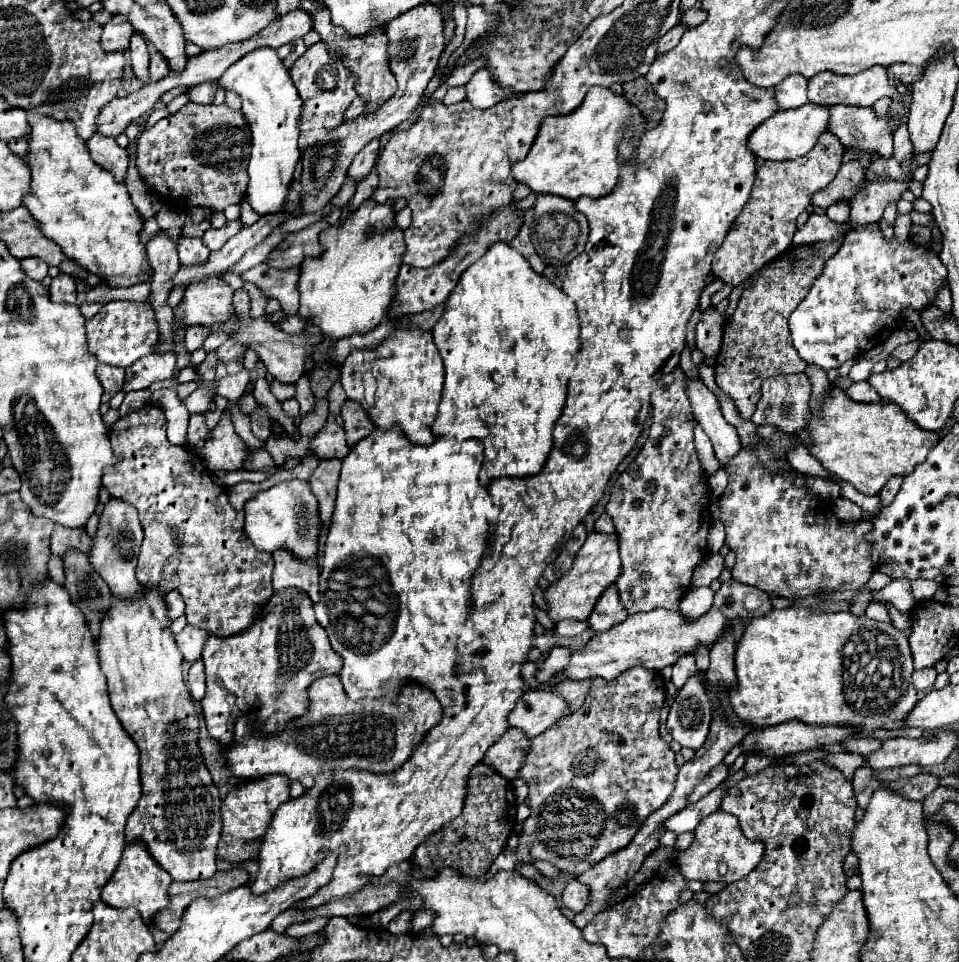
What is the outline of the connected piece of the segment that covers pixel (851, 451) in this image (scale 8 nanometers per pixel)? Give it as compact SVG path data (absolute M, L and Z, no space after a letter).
M835 385L829 387L819 411L811 411L803 433L811 439L807 451L823 469L833 477L851 483L863 495L877 495L889 477L911 473L915 465L927 459L929 451L939 441L937 433L917 429L897 405L857 403Z

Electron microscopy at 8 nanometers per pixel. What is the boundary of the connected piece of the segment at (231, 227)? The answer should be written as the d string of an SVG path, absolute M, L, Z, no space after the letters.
M235 219L235 221L227 221L227 225L225 227L221 227L221 229L207 229L205 231L205 235L203 235L203 243L213 251L213 249L221 249L225 243L227 243L227 239L231 239L233 235L237 235L237 231L241 231L243 229L243 223L241 223L241 219Z

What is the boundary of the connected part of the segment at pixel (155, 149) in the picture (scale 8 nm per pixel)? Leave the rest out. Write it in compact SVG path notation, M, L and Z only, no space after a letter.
M187 103L177 113L163 117L155 127L145 129L137 141L137 169L147 185L159 191L173 207L207 207L211 211L223 211L233 203L241 203L247 189L247 159L249 159L249 129L241 111L231 111L227 105L197 105Z

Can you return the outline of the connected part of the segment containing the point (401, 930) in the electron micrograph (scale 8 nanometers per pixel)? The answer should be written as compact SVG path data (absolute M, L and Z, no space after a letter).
M401 911L391 923L389 923L389 931L393 933L393 935L405 935L411 927L409 927L409 921L411 921L411 917L413 917L413 913L411 911Z

